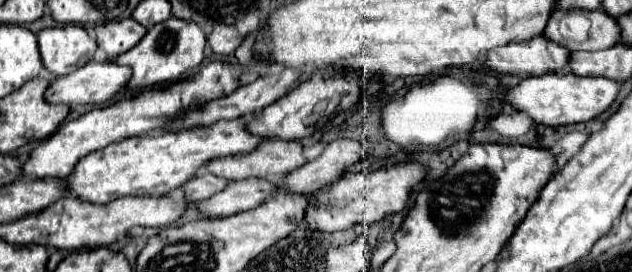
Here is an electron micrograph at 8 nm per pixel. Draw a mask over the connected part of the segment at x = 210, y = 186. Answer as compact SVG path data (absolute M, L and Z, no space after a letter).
M203 173L193 177L185 183L185 197L187 201L207 201L207 197L213 197L215 193L223 191L231 181L223 181L223 177L215 177L213 173Z

